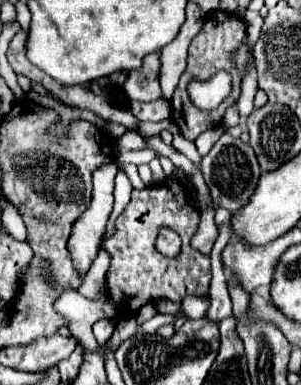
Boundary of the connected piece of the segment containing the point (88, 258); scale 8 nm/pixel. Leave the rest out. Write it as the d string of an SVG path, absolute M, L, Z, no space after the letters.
M106 165L94 171L94 191L92 191L92 203L82 213L82 217L74 223L72 235L70 235L70 255L74 261L74 267L80 273L86 273L96 259L100 237L106 229L106 221L112 213L114 205L114 177L116 177L116 165Z

